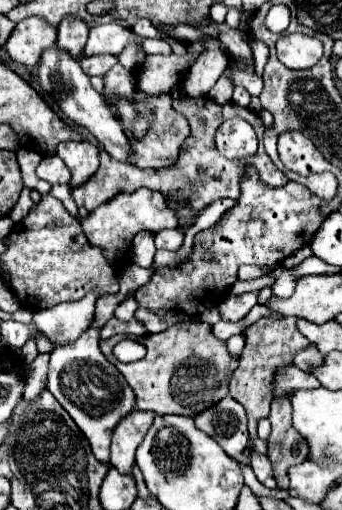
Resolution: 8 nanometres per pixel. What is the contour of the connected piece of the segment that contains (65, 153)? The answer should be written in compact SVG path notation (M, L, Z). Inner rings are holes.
M61 142L57 156L69 166L73 178L71 188L83 184L99 168L99 150L91 142Z

